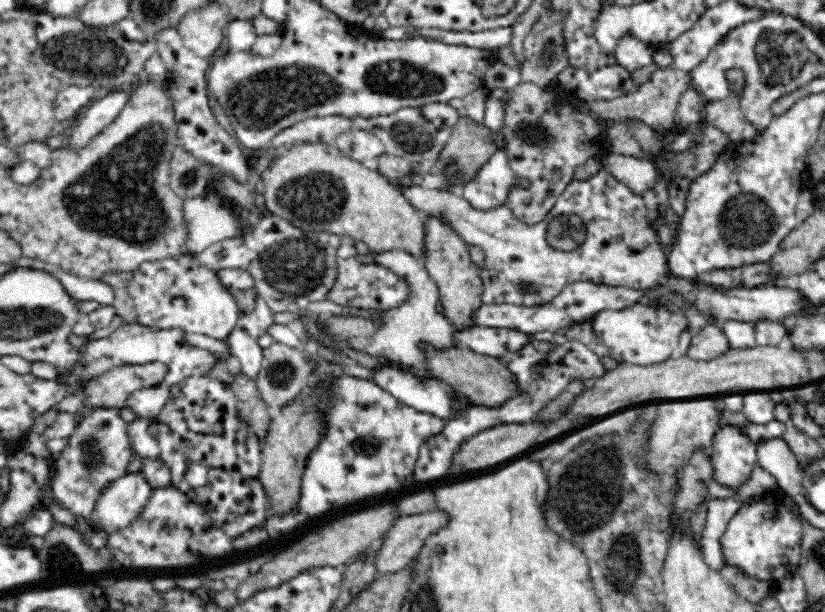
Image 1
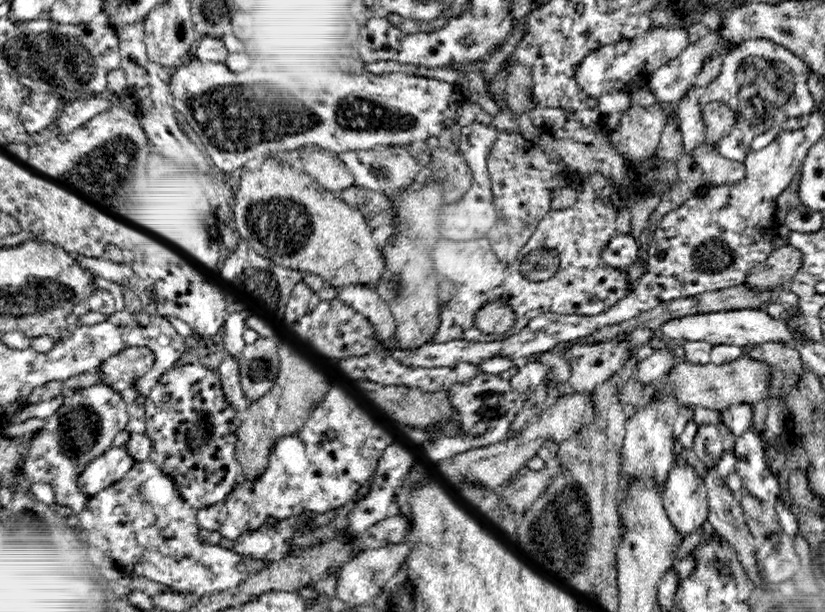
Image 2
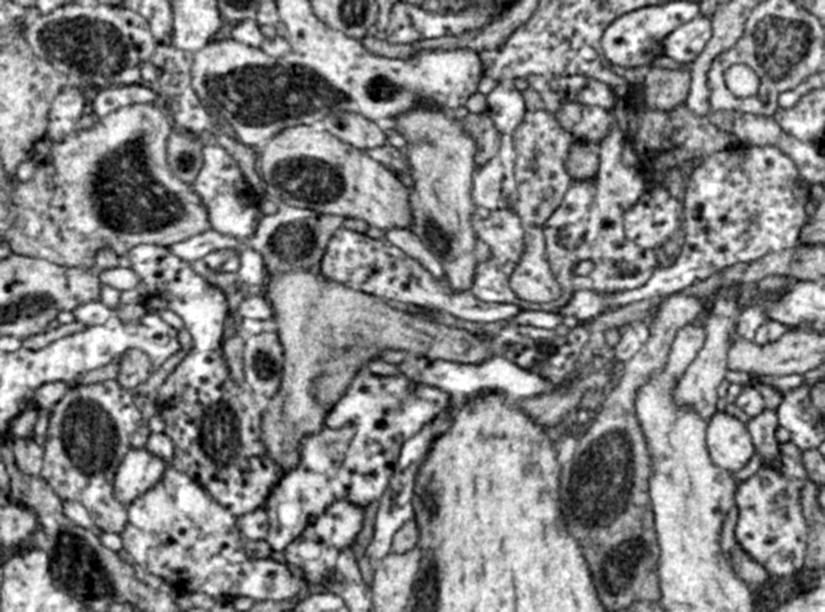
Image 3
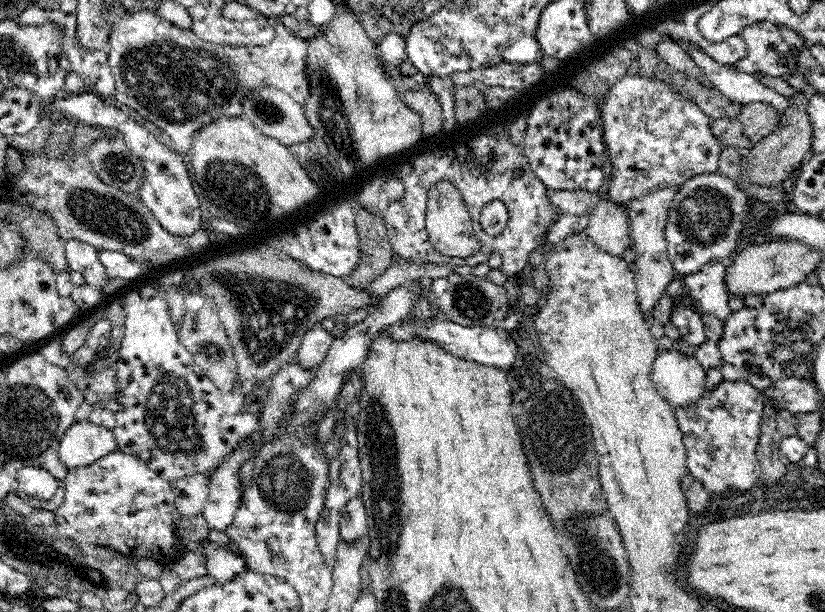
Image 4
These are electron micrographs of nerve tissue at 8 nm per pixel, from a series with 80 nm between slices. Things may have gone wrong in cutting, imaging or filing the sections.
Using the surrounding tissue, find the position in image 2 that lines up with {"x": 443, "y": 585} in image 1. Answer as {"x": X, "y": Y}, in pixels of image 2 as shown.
{"x": 419, "y": 608}

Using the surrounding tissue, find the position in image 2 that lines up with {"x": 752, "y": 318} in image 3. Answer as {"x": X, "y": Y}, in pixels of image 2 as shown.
{"x": 709, "y": 344}

